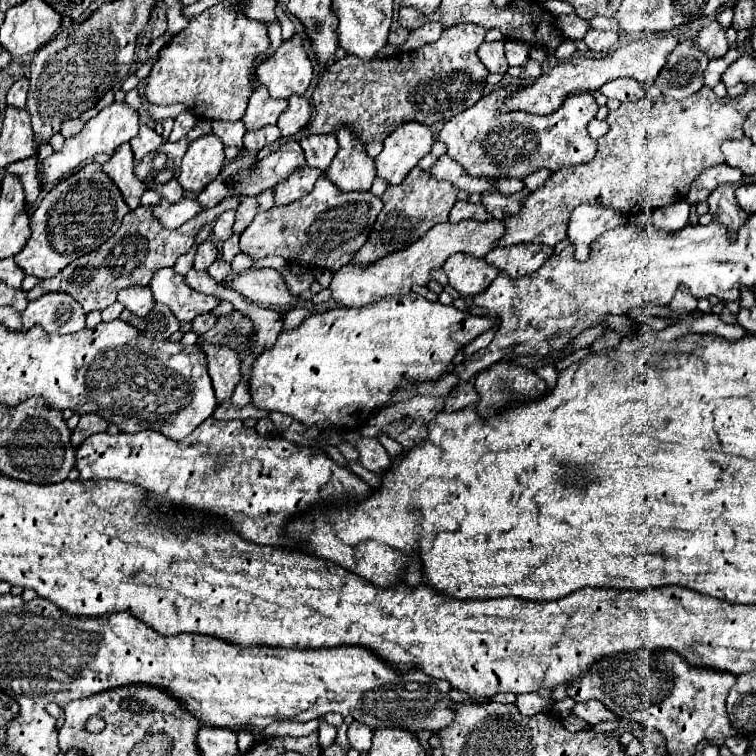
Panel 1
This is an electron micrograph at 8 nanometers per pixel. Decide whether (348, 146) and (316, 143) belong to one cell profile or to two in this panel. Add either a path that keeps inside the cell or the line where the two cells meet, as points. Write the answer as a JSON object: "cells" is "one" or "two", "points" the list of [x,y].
{"cells":"two","points":[[325,173],[339,149],[337,137],[334,133]]}

